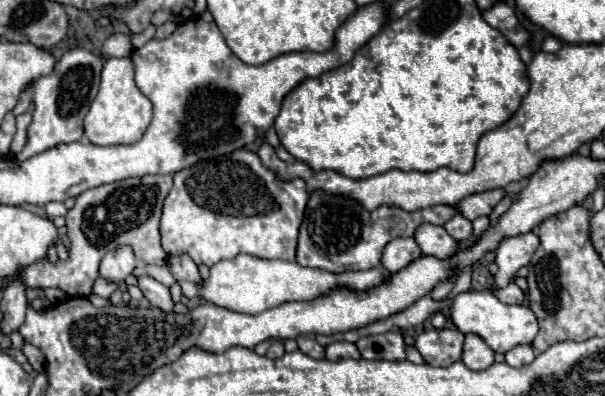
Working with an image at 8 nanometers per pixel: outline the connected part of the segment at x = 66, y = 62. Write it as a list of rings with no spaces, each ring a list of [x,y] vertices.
[[[73,48],[63,54],[63,58],[55,64],[55,70],[49,76],[35,80],[35,110],[33,122],[27,130],[27,144],[23,152],[16,156],[19,160],[27,160],[39,152],[45,152],[63,142],[77,142],[83,136],[83,118],[91,100],[99,90],[99,74],[101,74],[101,58],[85,48]]]

